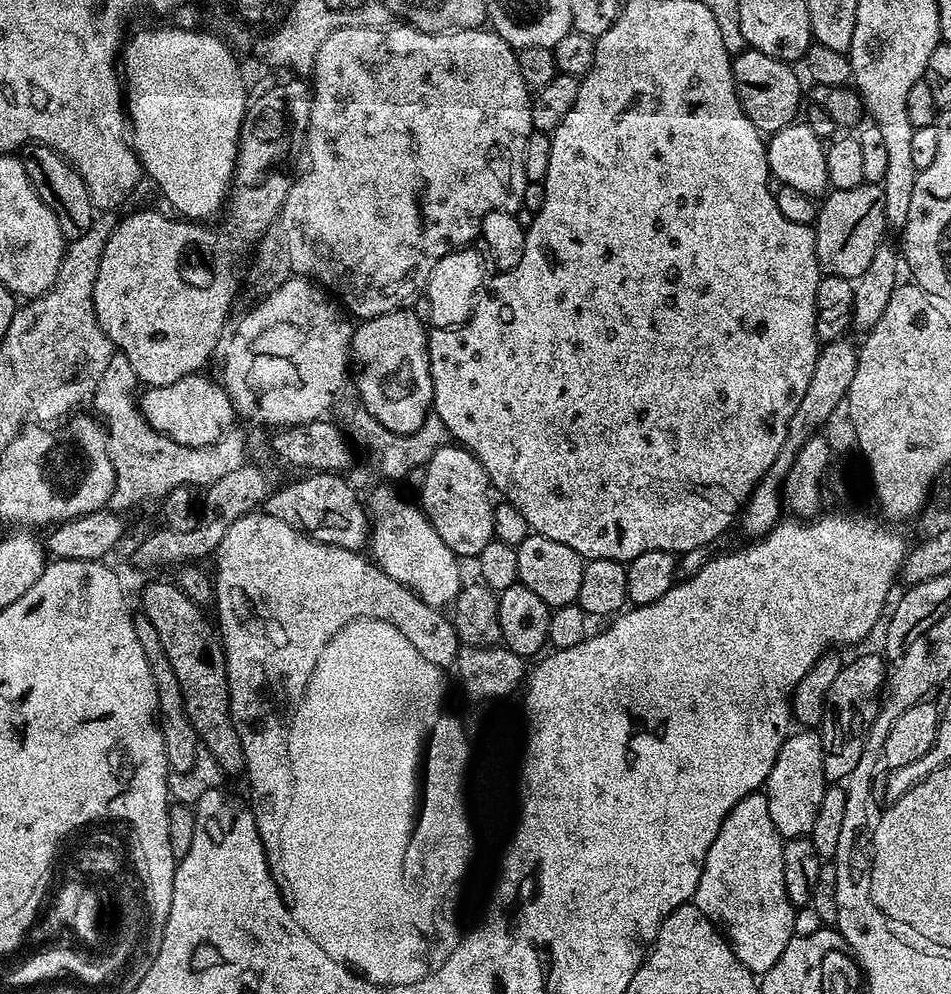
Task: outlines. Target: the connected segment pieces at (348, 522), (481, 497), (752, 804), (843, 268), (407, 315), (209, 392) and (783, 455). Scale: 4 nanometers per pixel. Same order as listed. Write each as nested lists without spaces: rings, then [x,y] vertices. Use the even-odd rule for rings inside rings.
[[[314,472],[304,477],[272,491],[262,505],[263,511],[323,544],[338,545],[352,551],[365,549],[371,537],[371,519],[361,497],[359,500],[355,490],[343,479],[344,476]]]
[[[463,446],[440,448],[423,469],[424,485],[420,488],[419,507],[438,530],[438,538],[450,546],[458,558],[475,558],[494,538],[494,500],[488,497],[490,481],[486,470],[473,452]]]
[[[763,791],[751,792],[746,798],[742,798],[742,802],[738,802],[738,806],[734,806],[734,810],[730,810],[730,814],[726,814],[726,818],[722,822],[722,826],[718,830],[718,838],[714,838],[714,842],[710,842],[710,850],[704,859],[702,866],[702,878],[696,887],[694,903],[698,910],[702,910],[702,914],[706,914],[706,918],[712,921],[717,928],[721,929],[729,944],[732,945],[734,954],[738,958],[738,962],[742,962],[742,966],[746,966],[753,974],[763,974],[770,970],[770,966],[774,966],[774,962],[778,962],[778,958],[782,958],[782,950],[786,950],[786,946],[792,941],[794,935],[794,914],[796,908],[790,902],[790,898],[786,894],[786,882],[782,882],[782,850],[784,849],[784,840],[778,834],[778,830],[774,826],[774,822],[770,819],[770,806],[768,805],[768,797]]]
[[[862,183],[854,190],[832,190],[823,197],[816,214],[816,257],[821,273],[855,281],[874,258],[874,250],[885,239],[886,194],[878,184]]]
[[[412,310],[387,312],[363,321],[352,333],[350,368],[354,380],[356,376],[359,403],[386,430],[409,435],[422,426],[432,408],[428,332],[425,321],[420,321]]]
[[[204,374],[187,376],[170,386],[145,387],[139,393],[138,403],[144,419],[156,432],[169,436],[187,448],[204,448],[221,439],[236,419],[236,411],[221,383],[207,380]]]
[[[848,338],[827,341],[821,347],[814,374],[810,374],[810,386],[806,386],[806,394],[802,394],[802,402],[798,402],[798,410],[794,410],[794,418],[790,418],[790,426],[786,434],[786,442],[774,458],[770,470],[754,486],[749,494],[748,501],[738,517],[738,528],[748,535],[748,538],[759,538],[765,536],[775,524],[780,523],[782,513],[782,489],[787,478],[788,471],[794,464],[795,456],[802,446],[806,445],[808,439],[821,431],[823,424],[836,412],[836,407],[845,403],[850,382],[854,382],[854,370],[856,369],[856,354],[858,348],[851,344]]]

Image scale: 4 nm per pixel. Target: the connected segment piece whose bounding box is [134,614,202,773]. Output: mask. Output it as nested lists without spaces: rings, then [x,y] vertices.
[[[142,614],[135,617],[134,630],[138,634],[138,642],[142,642],[142,650],[154,674],[154,686],[158,690],[156,711],[169,769],[173,773],[189,772],[191,768],[197,767],[196,755],[202,752],[202,745],[200,739],[196,737],[196,731],[190,726],[190,718],[186,714],[186,706],[182,698],[182,686],[178,686],[178,674],[174,674],[174,666],[170,666],[170,658],[166,658],[166,650],[162,650],[162,642],[158,642],[158,630],[154,630],[154,626],[150,626],[150,622]]]

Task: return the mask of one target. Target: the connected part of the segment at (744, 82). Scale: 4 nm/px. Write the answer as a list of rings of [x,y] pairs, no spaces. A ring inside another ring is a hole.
[[[745,50],[735,56],[732,62],[732,73],[736,83],[736,93],[744,116],[754,122],[761,134],[771,134],[782,130],[793,123],[796,116],[801,115],[800,80],[791,63],[787,60],[770,58],[770,54],[762,54],[755,50]]]

